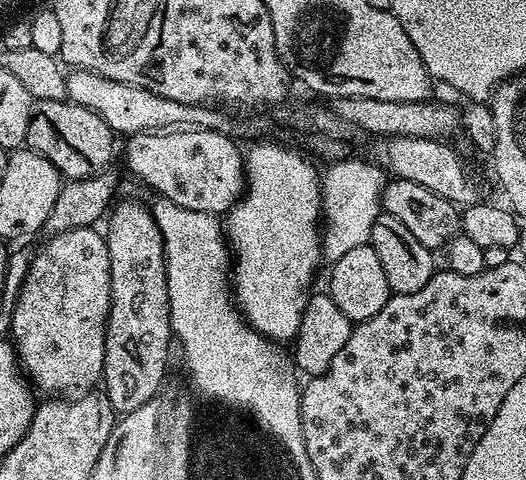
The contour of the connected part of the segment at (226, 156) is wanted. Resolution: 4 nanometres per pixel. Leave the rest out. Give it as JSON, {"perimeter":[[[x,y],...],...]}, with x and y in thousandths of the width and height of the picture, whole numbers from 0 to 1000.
{"perimeter":[[[392,267],[266,275],[236,294],[238,342],[279,390],[293,392],[304,415],[333,421],[333,429],[348,429],[356,438],[428,446],[458,415],[458,404],[466,398],[462,317],[460,310],[451,310],[443,288],[441,281],[403,275]]]}

